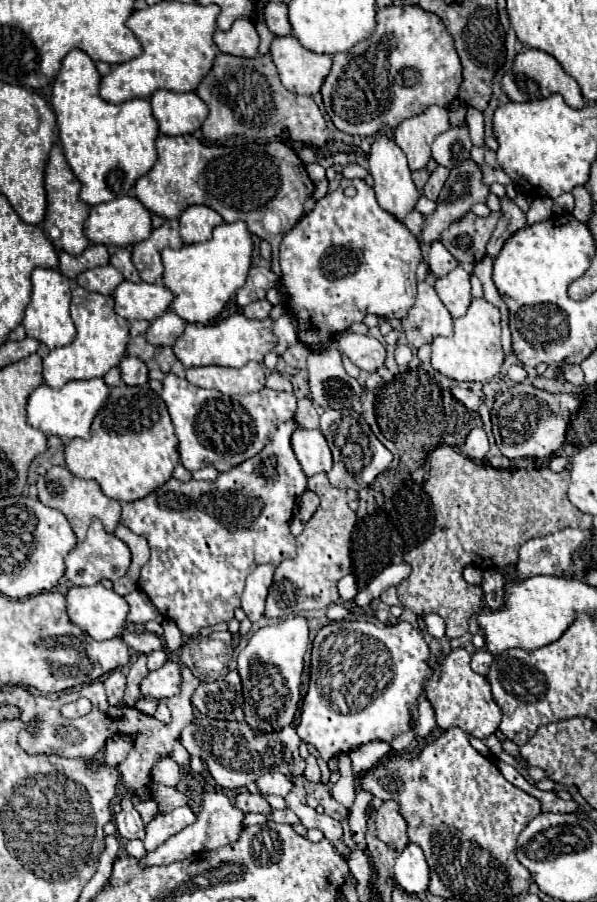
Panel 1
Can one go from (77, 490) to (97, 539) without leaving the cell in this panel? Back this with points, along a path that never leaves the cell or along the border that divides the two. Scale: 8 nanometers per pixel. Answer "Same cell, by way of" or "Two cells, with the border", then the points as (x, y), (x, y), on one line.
Two cells, with the border (78, 542), (84, 541), (86, 538), (93, 518), (98, 518), (103, 523), (103, 528), (107, 532), (114, 532)

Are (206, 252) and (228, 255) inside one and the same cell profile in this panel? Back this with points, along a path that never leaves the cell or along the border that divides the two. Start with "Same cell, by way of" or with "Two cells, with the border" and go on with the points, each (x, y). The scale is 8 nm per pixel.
Same cell, by way of (216, 256)

